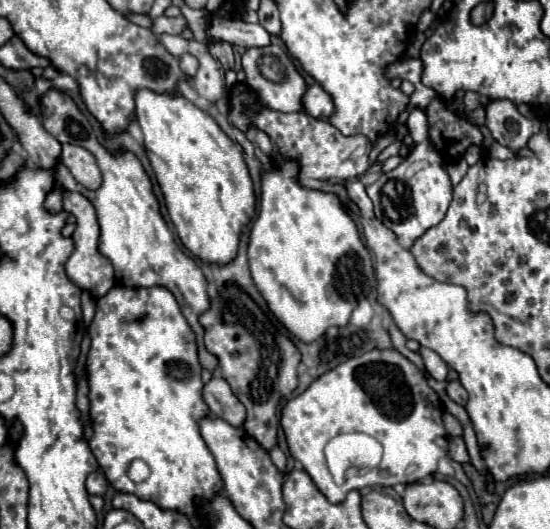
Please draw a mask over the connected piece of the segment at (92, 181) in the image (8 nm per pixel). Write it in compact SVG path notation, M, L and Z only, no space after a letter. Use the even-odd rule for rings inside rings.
M63 145L63 153L61 153L61 163L69 167L71 175L85 187L85 189L99 189L101 181L101 171L95 163L95 157L91 157L91 153L87 153L87 149L79 147L79 145Z

